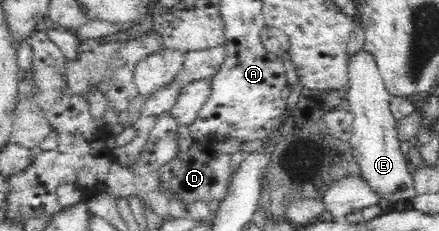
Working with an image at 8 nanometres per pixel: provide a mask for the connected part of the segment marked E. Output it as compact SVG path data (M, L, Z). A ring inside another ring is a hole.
M364 48L361 53L348 57L348 91L343 100L349 104L349 112L354 116L350 145L355 160L359 162L359 176L377 192L383 204L406 199L411 201L416 195L413 176L407 170L408 157L399 147L401 141L397 137L395 120L391 112L390 99L392 95L387 91L383 78L379 73L377 62Z

